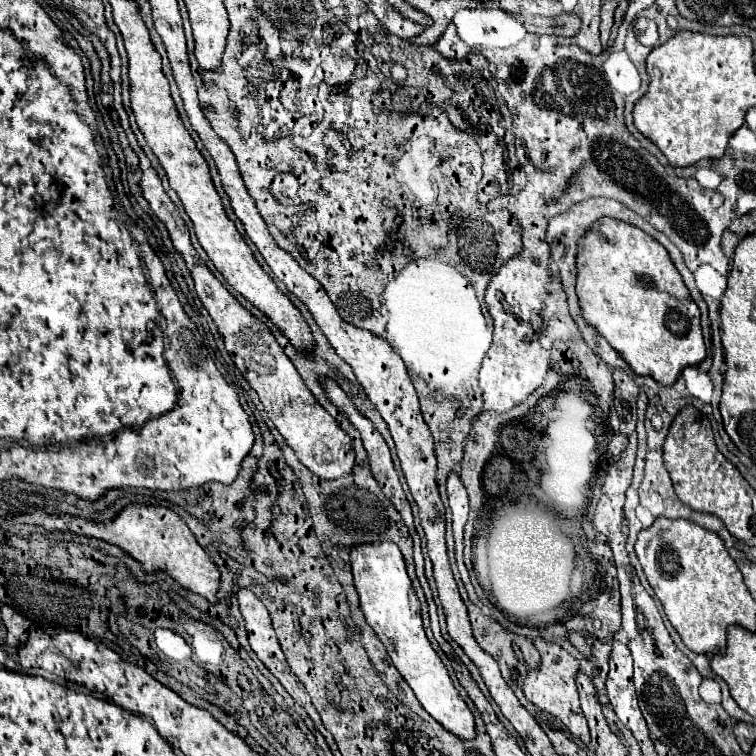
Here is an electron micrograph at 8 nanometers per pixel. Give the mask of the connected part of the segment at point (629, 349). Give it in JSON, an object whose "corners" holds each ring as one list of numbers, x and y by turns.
{"corners":[[614,218,596,220,586,236,578,242,576,254,576,294,580,310,588,326,592,326,606,342,626,360,640,376,650,376,668,386,674,384,686,366,696,366,706,356,706,346,700,328,700,310,690,298,680,272,672,264,668,252,646,232]]}

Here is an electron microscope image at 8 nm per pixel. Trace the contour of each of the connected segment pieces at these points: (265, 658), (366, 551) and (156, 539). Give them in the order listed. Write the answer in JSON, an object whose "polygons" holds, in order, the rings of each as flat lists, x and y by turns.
{"polygons":[[[250,588,236,590,236,600,240,604,240,612,246,622,248,642,252,650,256,652,260,662,280,680,286,692,294,694,294,686,298,682,296,682,296,676,290,672,290,666,280,650,280,644,274,634,266,606,252,594]],[[382,540,378,544,358,544,350,550,350,564,354,586,360,596,360,610,364,612,366,622,372,626,372,630,388,650,394,666,414,690,424,710,456,736,464,740,474,738,474,716,468,710,466,702,460,698,446,666,440,662,438,654,430,646,430,640,426,638,420,616,420,602,406,574,406,564,400,548,390,540]],[[130,504,130,506,122,508,118,512,118,516,114,516,112,520,100,522,100,524,92,524,86,518,68,516,68,514,46,514,44,510,26,510,26,522,40,524,46,530,62,530,62,532,74,532,74,534,84,534,84,536,96,536,106,542,112,542,112,544,124,548,136,560,140,560,146,572,164,570,176,582,180,582,184,588,214,602,220,572,216,570,210,556,196,542,194,534,184,524,184,520,174,510,170,510,166,506]]]}

